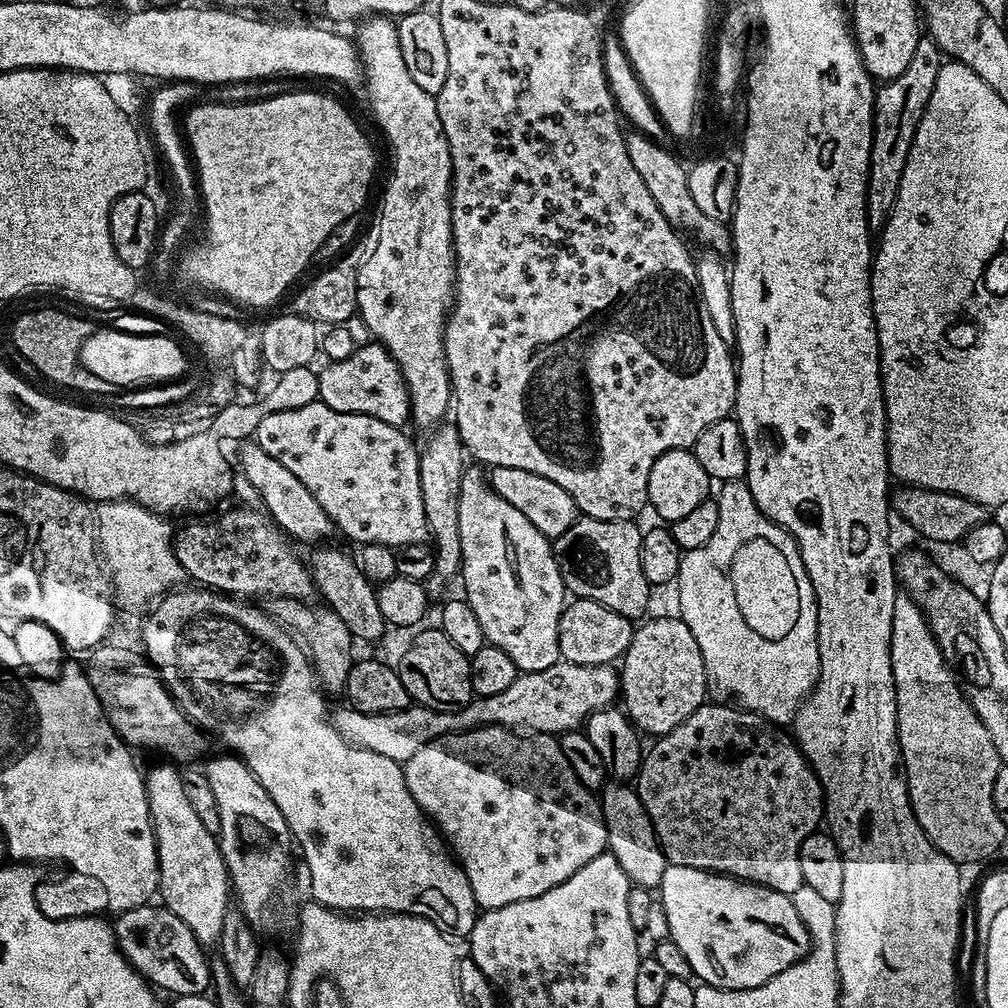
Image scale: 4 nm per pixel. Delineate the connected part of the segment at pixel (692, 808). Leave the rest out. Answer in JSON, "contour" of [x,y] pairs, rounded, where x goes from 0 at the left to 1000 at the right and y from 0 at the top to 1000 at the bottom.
{"contour":[[[699,696],[688,708],[685,708],[676,718],[669,720],[662,728],[654,731],[647,743],[637,750],[635,769],[629,775],[631,787],[635,789],[637,800],[641,800],[641,808],[645,808],[645,815],[651,824],[651,834],[663,852],[664,857],[695,861],[701,865],[713,865],[719,869],[728,869],[732,873],[742,873],[746,877],[755,877],[764,883],[772,883],[776,887],[789,890],[790,885],[798,880],[796,871],[796,855],[792,855],[792,847],[796,843],[799,831],[814,820],[817,804],[817,781],[806,763],[802,753],[794,744],[793,738],[785,729],[782,730],[774,722],[769,722],[765,713],[749,706],[741,705],[733,700],[723,700],[718,696]]]}

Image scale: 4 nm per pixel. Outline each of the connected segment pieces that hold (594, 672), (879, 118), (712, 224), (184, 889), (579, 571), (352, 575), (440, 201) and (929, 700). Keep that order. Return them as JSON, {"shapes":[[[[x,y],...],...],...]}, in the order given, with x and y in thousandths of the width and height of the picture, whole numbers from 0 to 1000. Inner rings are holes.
{"shapes":[[[[559,657],[533,667],[518,667],[498,688],[472,690],[462,700],[449,706],[431,704],[412,696],[394,706],[356,706],[354,702],[340,700],[328,707],[327,716],[350,738],[388,754],[403,755],[411,752],[419,740],[452,726],[465,726],[468,722],[502,722],[523,724],[528,728],[559,728],[563,720],[574,723],[575,712],[583,706],[598,705],[595,700],[595,661],[573,661]]],[[[914,38],[911,46],[907,46],[907,58],[903,58],[899,69],[891,73],[891,77],[878,79],[868,88],[865,101],[865,144],[863,145],[863,165],[861,166],[861,224],[865,228],[876,227],[881,213],[885,210],[887,200],[891,196],[891,188],[895,181],[895,173],[899,169],[901,154],[909,136],[909,126],[917,115],[919,105],[923,101],[923,93],[927,89],[927,81],[931,81],[931,69],[935,63],[935,53],[924,38]]],[[[632,129],[625,131],[619,136],[621,153],[625,153],[625,162],[628,163],[629,169],[633,169],[637,181],[641,181],[641,188],[645,188],[645,196],[653,200],[653,208],[657,208],[657,212],[666,220],[668,226],[679,232],[684,230],[692,241],[698,242],[694,244],[711,252],[721,251],[726,245],[723,223],[700,216],[699,212],[696,212],[695,206],[691,205],[688,193],[685,192],[682,180],[684,168],[675,164],[661,148],[654,147],[655,143],[650,138]]],[[[174,757],[155,758],[151,763],[146,763],[143,771],[147,799],[149,800],[149,812],[151,822],[155,828],[155,858],[159,864],[159,880],[157,889],[162,900],[168,901],[185,919],[188,919],[188,927],[200,938],[213,938],[220,927],[220,915],[224,911],[228,900],[228,874],[226,864],[222,858],[222,852],[218,846],[218,834],[196,812],[192,800],[188,800],[188,792],[185,792],[185,780],[180,763]]],[[[576,511],[567,519],[565,526],[562,526],[562,530],[551,533],[548,549],[552,552],[560,582],[568,592],[588,595],[624,613],[638,612],[638,607],[644,606],[645,580],[641,569],[637,569],[637,524],[631,519],[630,515],[594,516]]],[[[321,538],[310,548],[308,555],[308,566],[310,577],[315,591],[322,595],[320,597],[330,609],[342,618],[343,624],[354,635],[377,635],[383,626],[383,620],[379,613],[379,605],[375,601],[373,583],[368,575],[359,569],[357,563],[353,561],[352,551],[347,547],[340,548],[337,544]]],[[[363,16],[352,25],[353,36],[351,35],[351,45],[353,53],[357,55],[357,65],[359,68],[359,84],[365,90],[365,103],[369,106],[369,111],[373,114],[373,119],[377,122],[377,127],[381,130],[381,135],[385,138],[385,143],[389,146],[389,176],[385,179],[385,188],[381,190],[381,199],[377,202],[377,227],[371,230],[373,243],[368,252],[363,256],[363,260],[358,264],[355,272],[355,292],[353,293],[353,309],[356,316],[361,316],[361,321],[365,324],[365,329],[370,338],[384,347],[391,355],[391,359],[397,364],[399,375],[405,384],[405,394],[409,400],[407,410],[408,420],[414,421],[417,425],[428,427],[445,412],[446,402],[449,400],[448,376],[444,373],[444,360],[440,350],[440,319],[442,316],[442,307],[446,302],[446,295],[450,290],[450,275],[452,273],[452,253],[448,247],[448,162],[446,161],[446,151],[444,142],[438,129],[438,121],[433,112],[433,96],[411,81],[407,71],[403,67],[399,58],[399,50],[396,49],[396,38],[394,21],[383,16]]],[[[889,592],[885,618],[885,664],[889,682],[889,719],[893,733],[893,752],[897,770],[901,773],[901,787],[907,808],[923,835],[935,847],[949,855],[976,853],[991,843],[998,819],[986,804],[984,781],[994,761],[992,749],[970,708],[960,699],[951,682],[949,672],[933,647],[921,617],[905,592]]]]}

